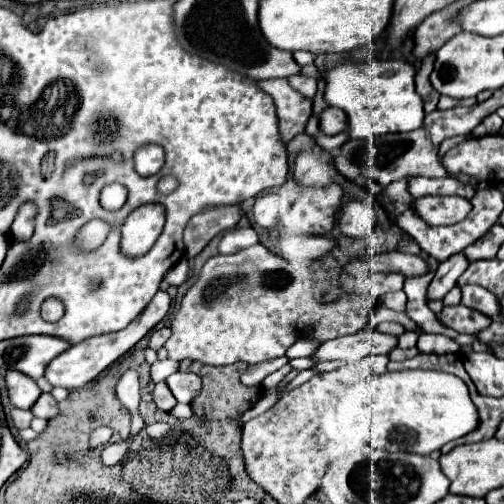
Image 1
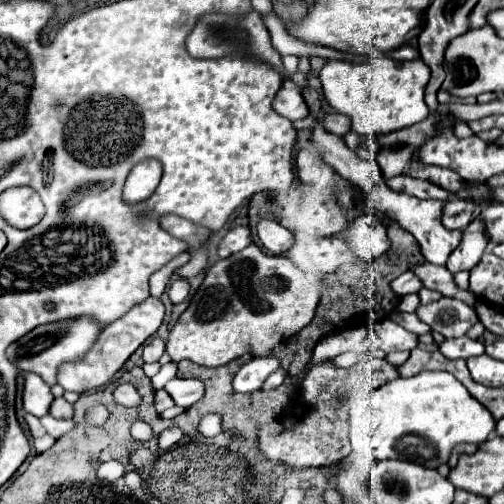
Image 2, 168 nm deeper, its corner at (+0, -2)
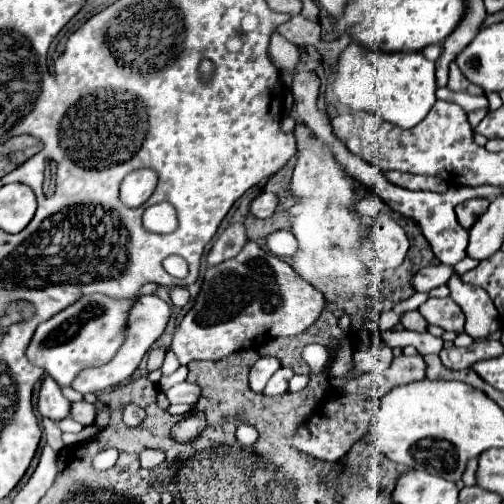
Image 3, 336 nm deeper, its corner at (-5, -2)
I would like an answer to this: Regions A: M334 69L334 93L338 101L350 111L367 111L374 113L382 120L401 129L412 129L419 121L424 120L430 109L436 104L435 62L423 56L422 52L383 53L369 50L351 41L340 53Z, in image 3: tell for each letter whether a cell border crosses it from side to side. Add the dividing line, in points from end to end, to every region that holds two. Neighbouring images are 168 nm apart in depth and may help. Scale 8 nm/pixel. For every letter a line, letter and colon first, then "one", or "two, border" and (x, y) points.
A: one

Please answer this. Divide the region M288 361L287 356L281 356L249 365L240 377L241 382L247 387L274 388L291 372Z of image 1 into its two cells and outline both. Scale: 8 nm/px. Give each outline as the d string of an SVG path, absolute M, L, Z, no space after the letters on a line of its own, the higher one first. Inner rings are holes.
M287 356L278 357L278 359L268 359L261 361L254 365L247 366L247 369L241 375L241 382L247 387L260 387L262 386L263 379L270 373L274 373L277 369L288 364L289 359Z
M285 364L281 369L277 369L274 373L270 373L263 379L262 388L274 388L275 386L278 386L280 381L283 380L291 370L291 365Z

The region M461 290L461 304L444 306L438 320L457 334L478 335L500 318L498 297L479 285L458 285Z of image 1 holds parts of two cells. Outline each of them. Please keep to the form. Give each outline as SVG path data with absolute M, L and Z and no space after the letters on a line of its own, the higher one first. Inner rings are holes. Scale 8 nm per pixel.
M474 284L458 285L458 288L461 290L462 305L475 309L493 320L501 317L498 297L493 293Z
M459 304L456 306L444 306L442 312L437 315L446 327L451 328L457 334L478 335L491 325L493 319L483 313Z

